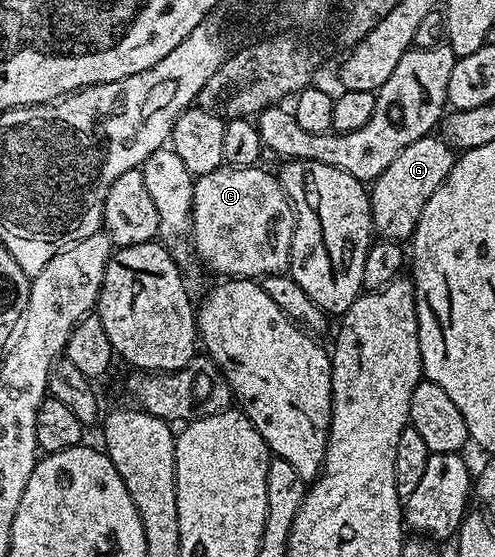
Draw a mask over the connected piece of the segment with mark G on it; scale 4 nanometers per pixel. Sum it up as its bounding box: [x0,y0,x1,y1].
[370,134,457,241]

